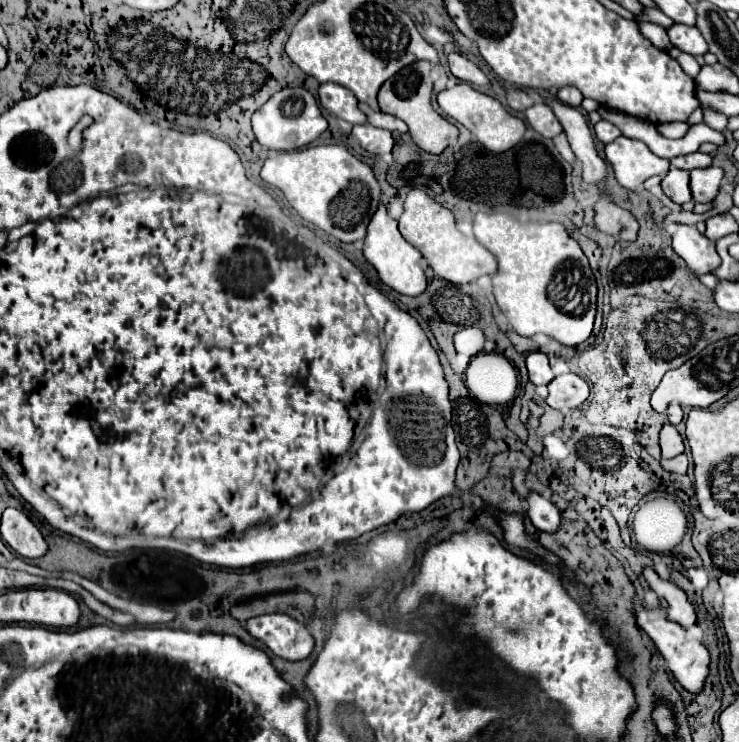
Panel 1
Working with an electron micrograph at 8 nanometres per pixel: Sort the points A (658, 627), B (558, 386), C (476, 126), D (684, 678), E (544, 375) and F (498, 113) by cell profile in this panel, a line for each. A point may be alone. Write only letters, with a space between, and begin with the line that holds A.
A D
B
C F
E

